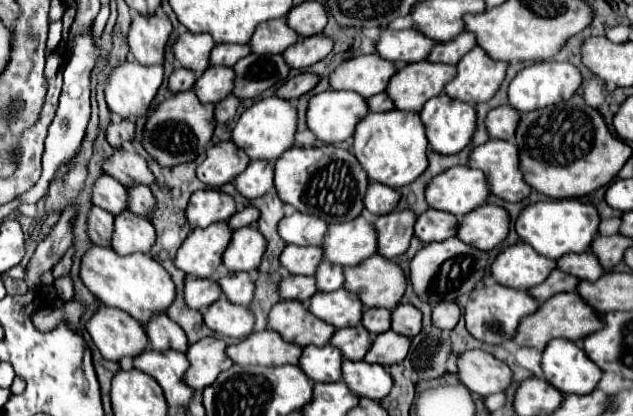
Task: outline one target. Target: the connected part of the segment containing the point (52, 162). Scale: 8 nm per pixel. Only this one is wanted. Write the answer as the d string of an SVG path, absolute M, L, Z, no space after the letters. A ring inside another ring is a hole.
M91 33L79 35L75 39L75 49L73 49L71 59L67 63L67 69L63 73L65 83L63 83L63 91L61 91L61 97L59 97L59 107L57 107L57 113L55 113L55 117L53 117L53 121L49 125L49 133L47 133L47 139L45 139L43 175L41 175L39 183L27 195L21 195L23 201L37 203L47 193L47 187L53 181L53 177L57 175L59 167L65 161L69 161L79 151L79 145L81 145L81 139L85 135L85 127L87 127L87 121L89 121L89 113L91 113L91 103L89 103L89 93L91 93L89 91L89 75L91 75L91 69L95 67L95 59L97 57L99 57L99 47L93 41Z

